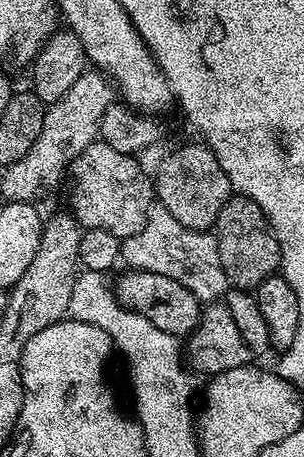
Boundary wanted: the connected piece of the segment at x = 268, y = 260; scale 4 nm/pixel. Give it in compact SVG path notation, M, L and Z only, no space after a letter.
M240 195L230 196L215 226L215 236L219 247L219 263L227 275L230 286L242 291L255 291L263 279L274 276L281 268L279 243L273 228L263 215L259 203Z

